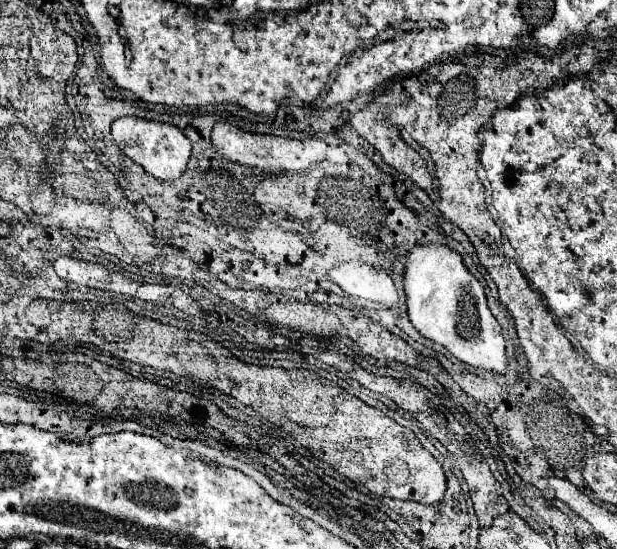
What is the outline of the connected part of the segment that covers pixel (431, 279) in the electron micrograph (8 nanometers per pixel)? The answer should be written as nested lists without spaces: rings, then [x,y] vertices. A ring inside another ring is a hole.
[[[439,244],[415,246],[405,266],[405,294],[409,320],[425,338],[445,346],[467,366],[483,368],[499,376],[507,372],[501,324],[487,308],[483,286],[465,268],[461,254]]]

